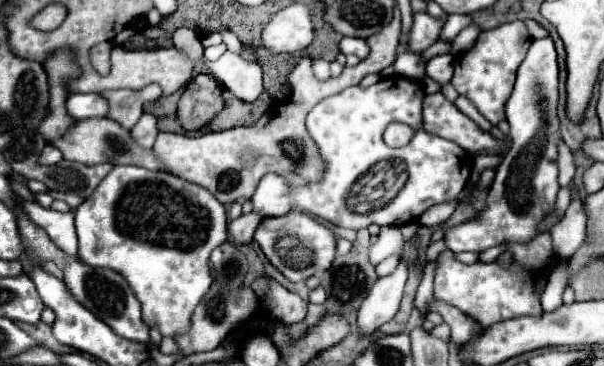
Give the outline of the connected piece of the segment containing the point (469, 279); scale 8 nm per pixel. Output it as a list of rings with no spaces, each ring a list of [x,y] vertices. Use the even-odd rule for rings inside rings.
[[[442,252],[434,278],[434,298],[460,308],[464,314],[472,316],[482,328],[488,328],[490,324],[500,320],[526,314],[542,314],[540,298],[534,294],[536,282],[532,282],[532,276],[534,276],[532,270],[516,262],[510,266],[510,270],[504,270],[496,262],[490,264],[474,262],[468,266],[458,262],[452,256],[452,252]]]

